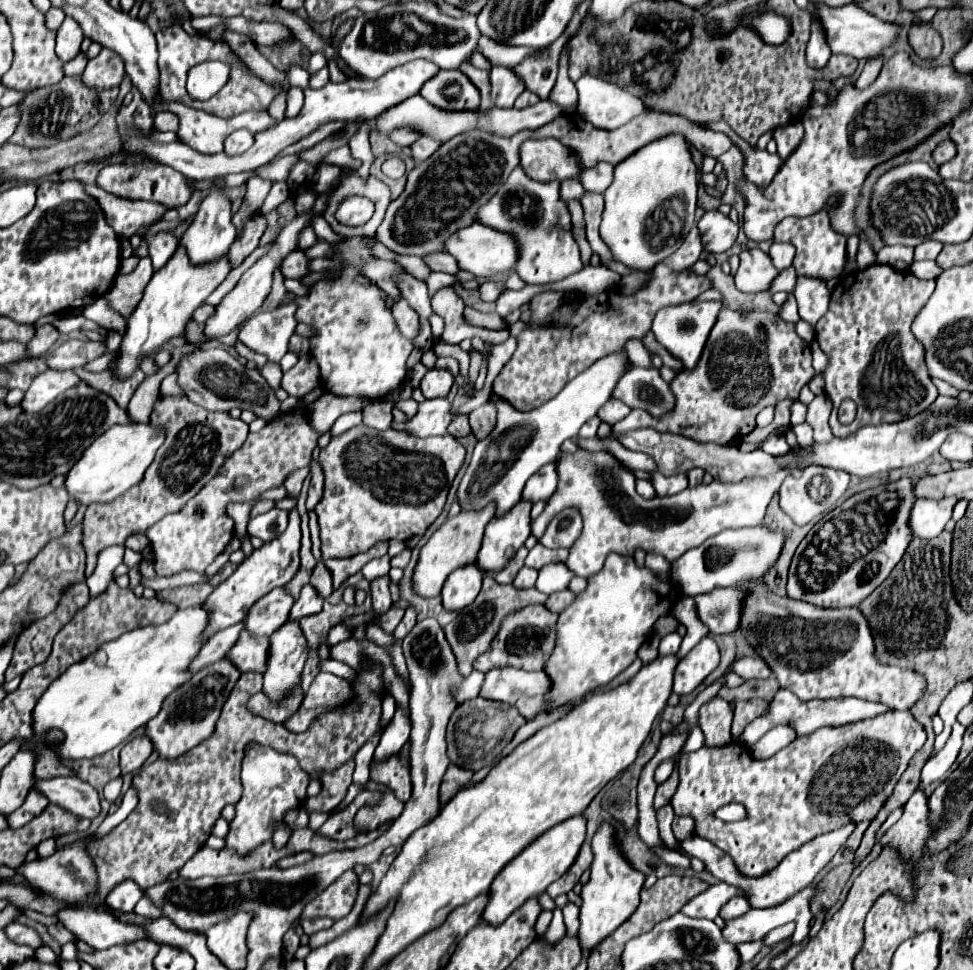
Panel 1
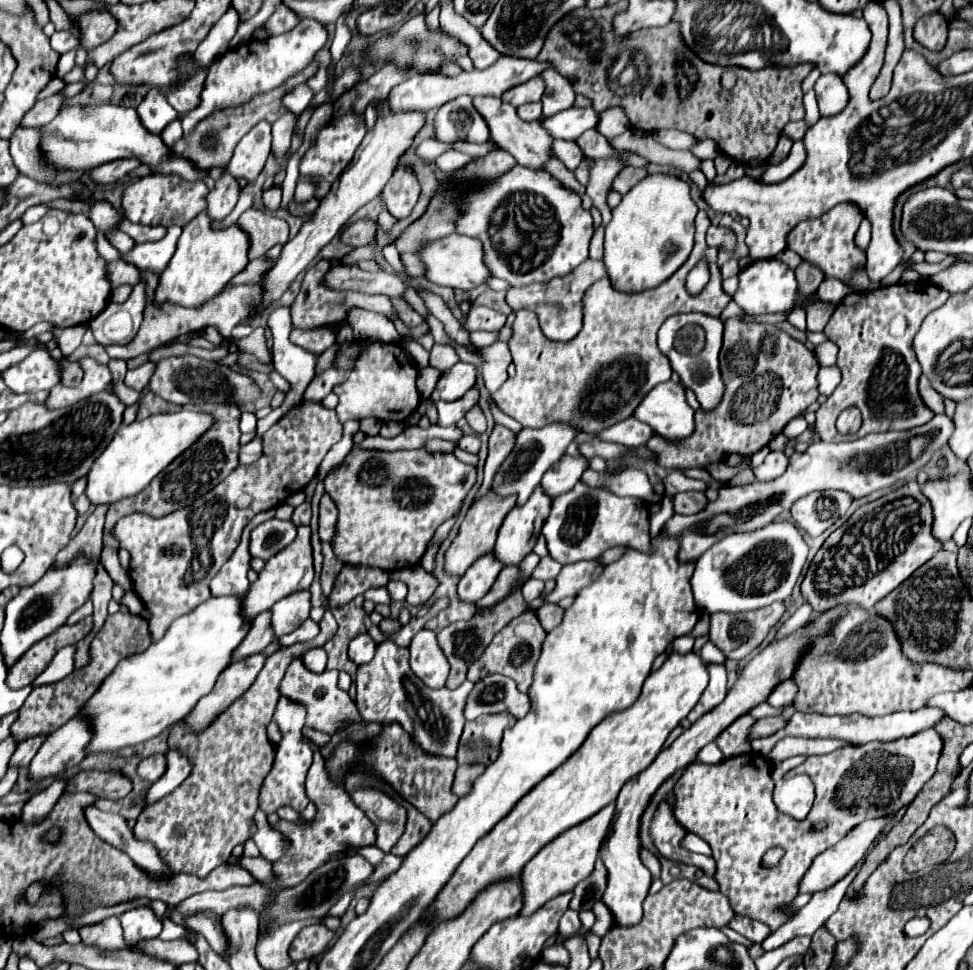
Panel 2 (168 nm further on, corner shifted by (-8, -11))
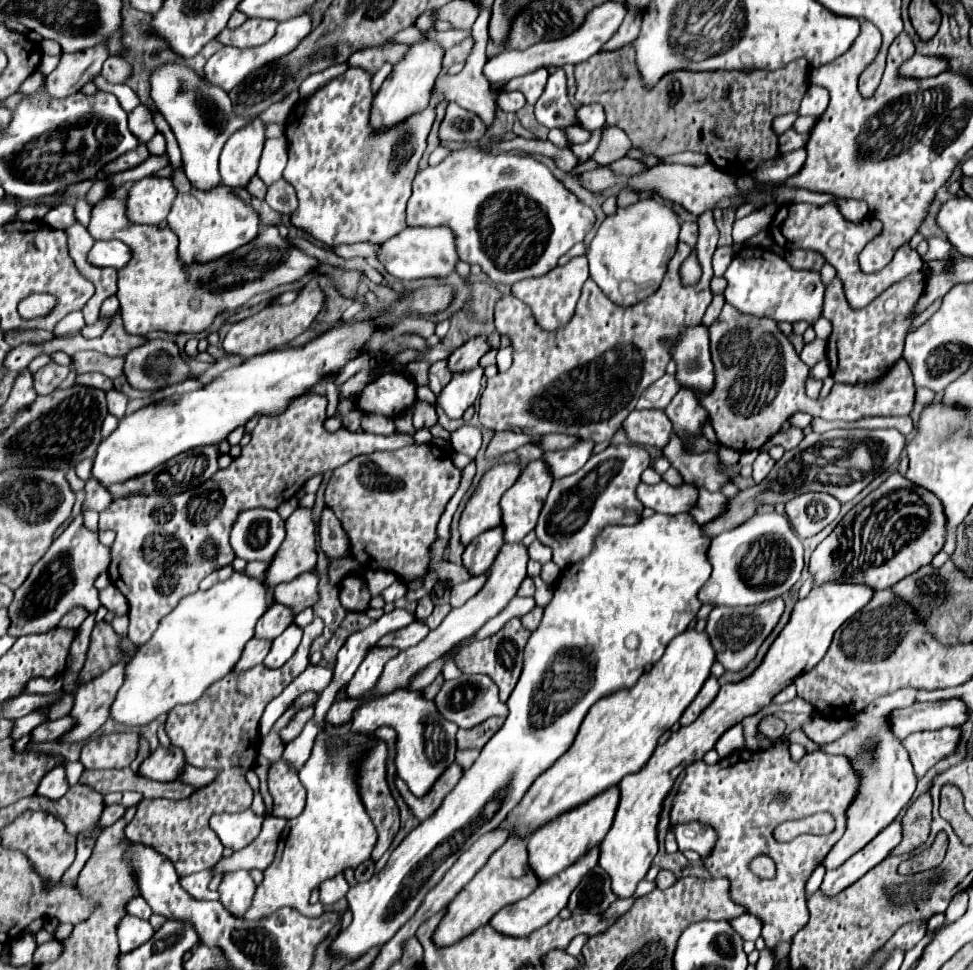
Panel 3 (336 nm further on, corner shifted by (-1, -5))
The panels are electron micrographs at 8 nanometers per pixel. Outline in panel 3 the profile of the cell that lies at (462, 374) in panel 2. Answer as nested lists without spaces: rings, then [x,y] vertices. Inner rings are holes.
[[[484,336],[472,338],[466,344],[462,344],[460,348],[456,348],[450,358],[448,358],[448,370],[452,374],[456,372],[464,372],[464,370],[472,370],[478,366],[478,360],[488,352],[488,344]]]

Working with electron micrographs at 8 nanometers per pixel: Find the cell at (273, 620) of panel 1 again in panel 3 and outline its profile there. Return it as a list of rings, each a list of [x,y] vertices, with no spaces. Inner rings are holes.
[[[306,572],[294,578],[292,582],[284,582],[274,588],[274,602],[288,606],[292,614],[298,614],[308,606],[314,606],[316,600],[318,600],[318,578],[314,572]]]

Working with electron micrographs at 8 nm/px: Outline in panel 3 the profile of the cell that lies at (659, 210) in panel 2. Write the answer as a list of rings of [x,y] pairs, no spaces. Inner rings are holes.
[[[642,198],[632,206],[618,208],[596,230],[594,240],[586,252],[590,262],[590,278],[600,290],[620,306],[630,306],[650,296],[662,282],[666,266],[676,252],[680,234],[680,218],[674,208],[654,200]]]

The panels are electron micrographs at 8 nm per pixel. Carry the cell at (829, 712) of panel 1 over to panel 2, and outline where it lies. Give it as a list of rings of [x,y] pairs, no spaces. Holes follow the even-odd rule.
[[[919,708],[915,712],[895,712],[895,714],[887,714],[887,716],[877,716],[877,718],[867,718],[867,716],[859,716],[859,714],[849,714],[849,716],[823,716],[823,714],[803,714],[803,712],[795,712],[793,718],[789,720],[787,728],[767,736],[767,738],[755,738],[751,742],[753,750],[761,756],[767,756],[773,746],[785,738],[785,736],[801,736],[801,738],[839,738],[851,744],[867,744],[867,742],[889,742],[889,740],[897,740],[897,738],[909,738],[921,730],[933,728],[941,718],[945,716],[945,712],[941,708]]]

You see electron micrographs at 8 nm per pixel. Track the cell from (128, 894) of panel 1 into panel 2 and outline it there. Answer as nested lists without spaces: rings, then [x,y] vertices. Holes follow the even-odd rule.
[[[137,906],[119,916],[123,938],[127,946],[135,946],[141,940],[151,940],[161,934],[161,920],[145,906]]]

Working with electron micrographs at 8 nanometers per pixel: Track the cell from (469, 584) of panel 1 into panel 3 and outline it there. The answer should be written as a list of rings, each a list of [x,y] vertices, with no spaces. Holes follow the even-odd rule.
[[[496,526],[484,534],[480,534],[476,540],[472,540],[464,554],[462,562],[464,568],[470,572],[470,576],[480,576],[490,570],[494,558],[498,556],[498,550],[502,548],[502,526]]]

